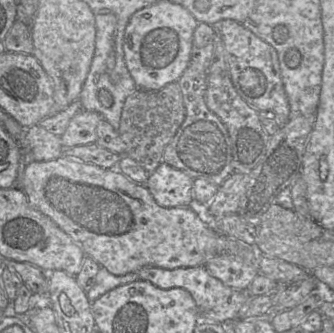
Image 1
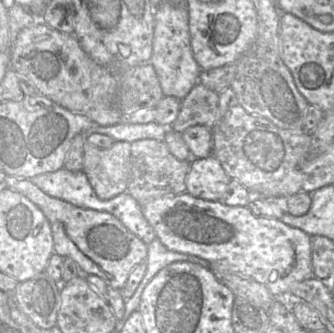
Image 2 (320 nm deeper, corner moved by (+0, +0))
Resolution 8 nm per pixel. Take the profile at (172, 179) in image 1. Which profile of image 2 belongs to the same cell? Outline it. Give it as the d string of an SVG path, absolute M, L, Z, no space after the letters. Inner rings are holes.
M214 156L192 159L186 177L186 192L204 200L222 201L231 180Z

